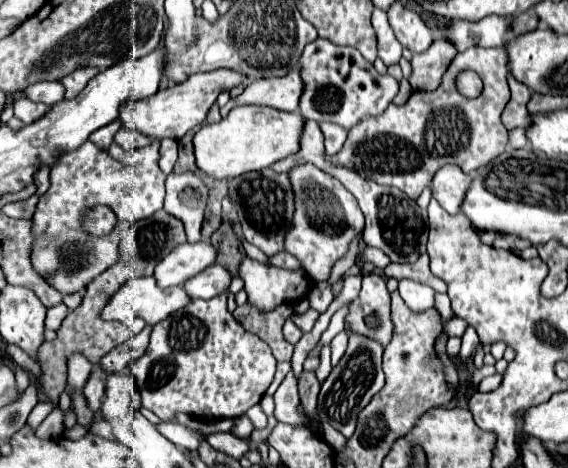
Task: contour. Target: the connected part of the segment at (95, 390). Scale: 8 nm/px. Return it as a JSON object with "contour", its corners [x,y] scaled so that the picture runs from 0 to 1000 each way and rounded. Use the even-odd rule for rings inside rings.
{"contour":[[[167,782],[157,816],[153,816],[150,829],[146,829],[146,846],[150,846],[150,855],[153,855],[153,868],[157,868],[164,880],[171,880],[171,876],[178,872],[178,855],[181,855],[181,842],[185,842],[185,821],[181,821],[178,808],[185,808],[185,795],[178,795],[178,786]]]}

